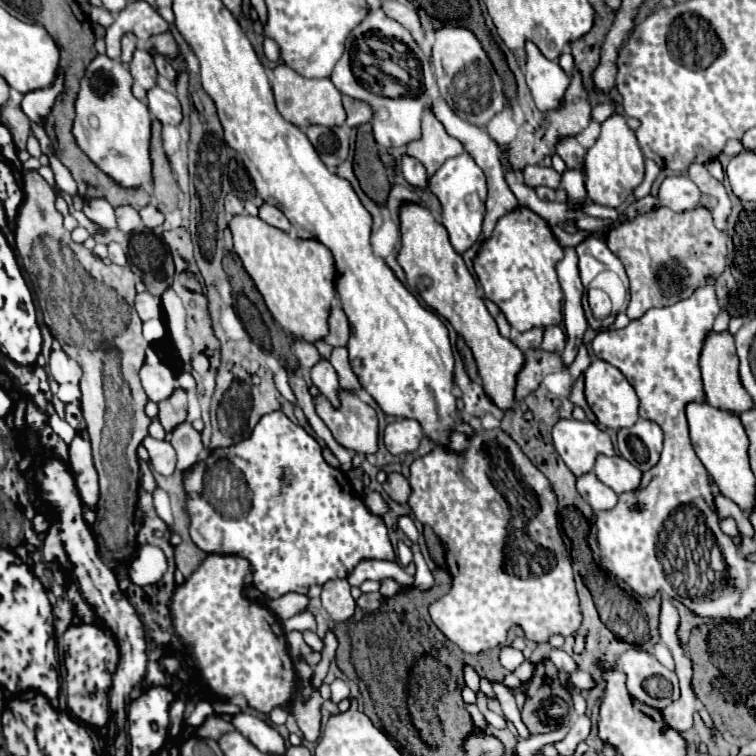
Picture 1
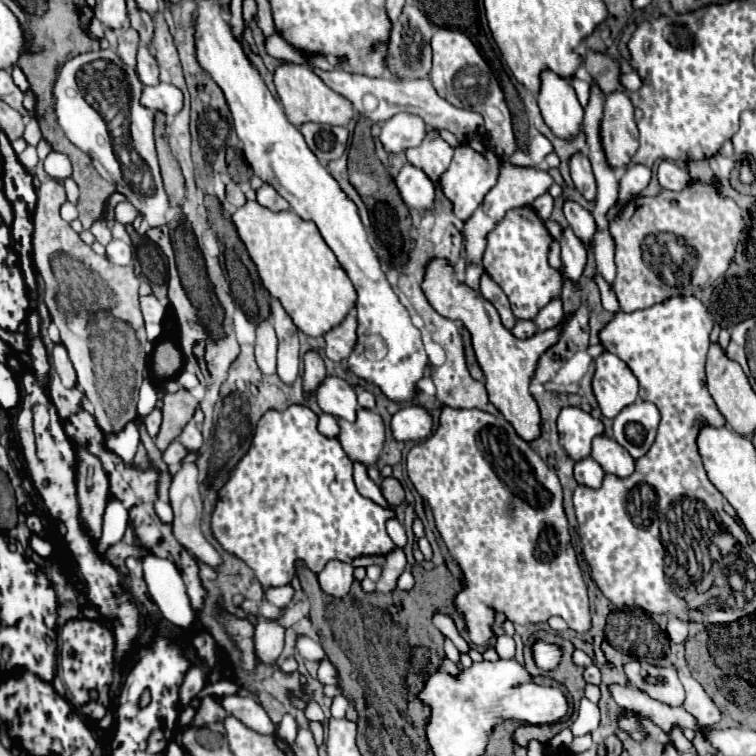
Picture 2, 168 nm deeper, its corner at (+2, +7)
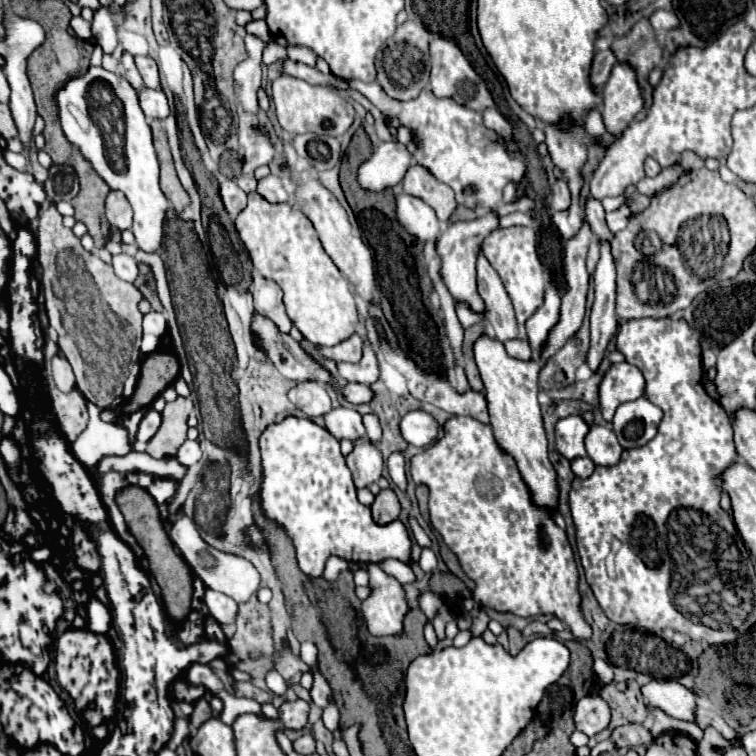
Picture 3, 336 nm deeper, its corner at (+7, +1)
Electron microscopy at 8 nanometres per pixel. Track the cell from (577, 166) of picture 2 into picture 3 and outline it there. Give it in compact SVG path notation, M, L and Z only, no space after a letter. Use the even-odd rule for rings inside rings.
M587 196L583 210L585 210L585 220L589 222L593 234L595 234L599 240L601 240L601 238L609 238L609 240L611 240L613 234L609 232L609 228L607 228L607 224L605 224L605 210L603 210L601 202L595 200L593 196Z

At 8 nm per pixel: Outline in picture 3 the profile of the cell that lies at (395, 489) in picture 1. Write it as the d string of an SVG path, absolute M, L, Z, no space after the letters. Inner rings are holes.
M389 488L389 490L381 490L375 496L375 502L371 504L371 510L373 510L373 520L377 524L389 524L389 522L397 520L401 506L399 506L399 500L397 500L395 492Z

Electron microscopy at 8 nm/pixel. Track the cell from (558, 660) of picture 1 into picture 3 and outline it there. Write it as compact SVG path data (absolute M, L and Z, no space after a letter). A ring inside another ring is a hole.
M602 659L593 661L593 670L605 685L610 684L614 678L612 665Z

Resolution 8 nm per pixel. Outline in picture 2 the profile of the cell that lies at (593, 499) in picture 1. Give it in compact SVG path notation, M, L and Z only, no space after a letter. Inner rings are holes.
M588 456L586 460L578 460L576 462L574 478L578 480L578 484L590 486L590 488L600 488L602 486L602 478L604 478L604 470L592 456Z

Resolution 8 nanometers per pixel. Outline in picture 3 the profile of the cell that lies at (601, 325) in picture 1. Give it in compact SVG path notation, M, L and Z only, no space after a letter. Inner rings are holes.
M557 180L555 186L551 188L551 208L555 212L567 210L571 206L571 192L565 180Z

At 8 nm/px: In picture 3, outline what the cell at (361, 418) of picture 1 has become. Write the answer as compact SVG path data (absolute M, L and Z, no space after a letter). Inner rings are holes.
M357 438L353 442L353 450L345 458L347 458L349 470L353 472L353 480L357 488L365 488L377 482L385 468L385 462L381 458L377 444L373 444L367 438Z

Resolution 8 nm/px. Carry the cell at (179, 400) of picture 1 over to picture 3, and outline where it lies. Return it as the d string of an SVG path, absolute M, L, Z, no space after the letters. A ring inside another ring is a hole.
M177 398L175 402L169 402L163 410L163 422L157 434L147 444L147 454L153 458L165 458L173 456L177 448L187 438L187 418L193 410L191 398Z

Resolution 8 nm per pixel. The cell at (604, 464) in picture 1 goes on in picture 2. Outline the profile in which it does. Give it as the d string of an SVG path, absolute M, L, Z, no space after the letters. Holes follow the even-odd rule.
M606 434L592 440L592 458L604 468L604 472L616 474L620 478L626 478L634 472L634 458L630 452L626 452L626 448Z

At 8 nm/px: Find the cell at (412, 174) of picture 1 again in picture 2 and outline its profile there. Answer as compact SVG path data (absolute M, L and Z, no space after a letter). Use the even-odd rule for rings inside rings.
M406 164L396 178L396 186L406 206L414 212L426 214L434 210L434 184L420 168Z

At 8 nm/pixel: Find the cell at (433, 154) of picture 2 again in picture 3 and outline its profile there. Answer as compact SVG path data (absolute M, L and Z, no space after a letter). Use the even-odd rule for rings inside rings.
M411 164L405 178L403 178L403 190L411 196L417 196L425 200L435 212L441 222L447 222L453 214L457 202L453 198L453 190L437 180L425 166Z

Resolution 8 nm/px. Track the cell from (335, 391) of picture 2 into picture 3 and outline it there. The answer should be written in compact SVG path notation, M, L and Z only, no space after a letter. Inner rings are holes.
M345 406L333 408L325 416L325 428L337 438L347 438L347 440L357 440L365 436L365 428L361 422L361 414L357 410L347 410Z

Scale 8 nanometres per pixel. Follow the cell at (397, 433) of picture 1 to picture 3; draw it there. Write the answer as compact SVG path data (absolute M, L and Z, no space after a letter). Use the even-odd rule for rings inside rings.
M411 410L407 412L399 422L399 432L403 440L407 440L413 446L429 446L439 432L439 424L435 418L423 410Z

